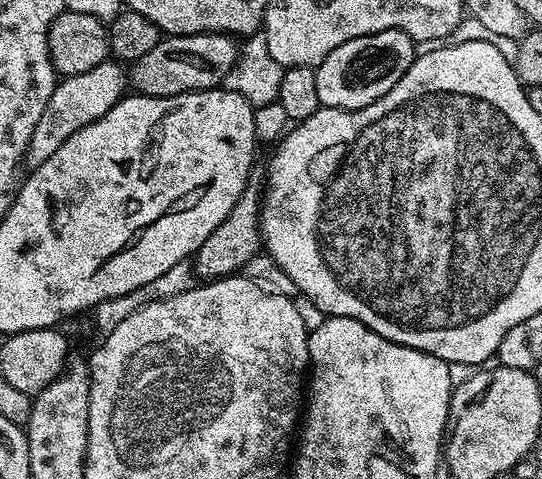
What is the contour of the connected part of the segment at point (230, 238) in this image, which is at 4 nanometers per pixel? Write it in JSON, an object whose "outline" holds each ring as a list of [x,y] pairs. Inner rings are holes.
{"outline":[[[252,173],[247,179],[247,187],[243,189],[243,195],[233,204],[233,212],[225,216],[225,220],[201,244],[193,255],[193,267],[196,275],[203,280],[226,278],[242,271],[246,263],[260,253],[261,231],[259,228],[259,216],[261,213],[261,195],[265,189],[265,178],[262,173]]]}

